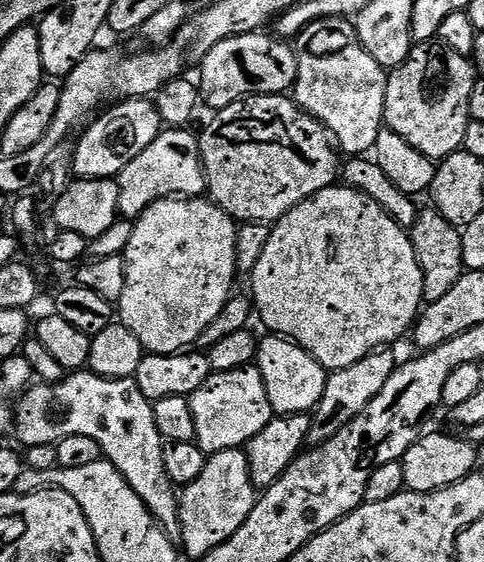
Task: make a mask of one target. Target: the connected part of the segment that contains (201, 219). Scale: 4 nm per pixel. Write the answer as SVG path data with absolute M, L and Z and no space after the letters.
M170 198L160 200L152 204L142 216L136 217L130 244L123 253L125 269L127 270L127 282L123 286L123 294L119 301L119 320L120 323L127 326L127 330L131 330L131 334L135 334L135 338L139 338L142 349L146 353L171 354L172 352L184 352L190 346L196 345L199 334L203 334L203 330L207 330L207 326L211 326L211 322L215 322L215 318L219 318L219 310L223 310L223 306L235 292L233 276L236 277L238 275L237 230L238 225L233 217L228 216L219 205L208 198Z

